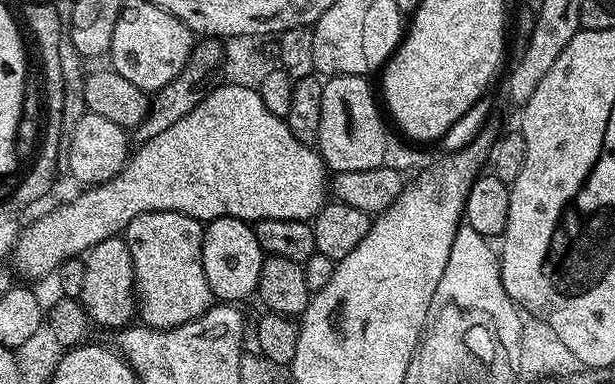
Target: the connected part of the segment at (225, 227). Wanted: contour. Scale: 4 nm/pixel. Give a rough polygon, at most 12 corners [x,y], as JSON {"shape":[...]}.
{"shape":[[249,222],[204,225],[202,267],[217,302],[253,296],[265,256]]}

